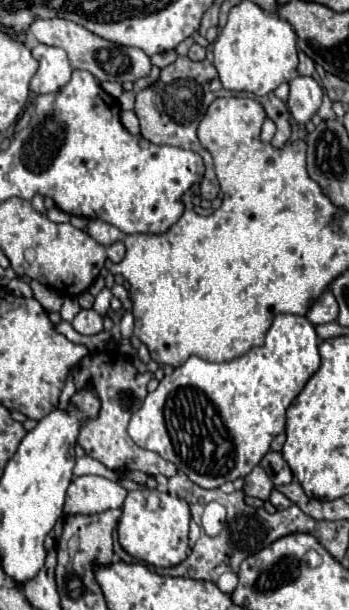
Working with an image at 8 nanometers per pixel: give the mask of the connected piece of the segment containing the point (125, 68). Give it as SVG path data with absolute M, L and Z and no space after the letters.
M53 18L53 20L35 20L29 30L39 42L49 44L49 46L59 46L67 52L69 62L73 68L87 70L91 72L99 82L111 80L111 82L127 82L127 80L139 80L145 78L151 68L149 68L149 56L141 48L129 48L129 46L119 46L109 40L103 40L101 36L89 32L81 24L75 24L71 20L63 18Z

